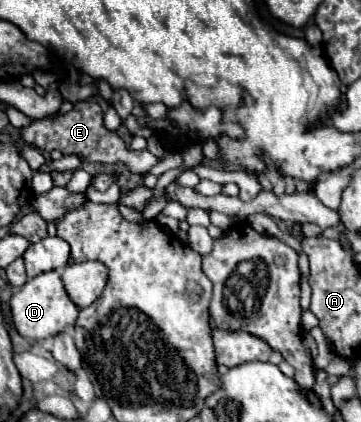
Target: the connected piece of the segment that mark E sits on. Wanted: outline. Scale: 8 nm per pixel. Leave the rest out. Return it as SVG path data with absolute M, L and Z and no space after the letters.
M87 100L87 102L79 102L73 106L71 112L67 114L59 114L57 118L49 120L49 118L43 118L43 120L33 120L31 126L27 128L21 128L21 138L43 150L43 152L51 152L51 150L59 150L63 152L65 156L69 154L75 154L83 160L89 160L89 162L101 162L101 164L117 164L117 162L123 162L129 166L131 172L135 174L141 174L141 176L147 176L149 170L154 167L158 162L156 156L153 156L149 150L141 150L141 152L131 152L125 142L111 130L107 130L103 126L103 112L99 108L97 102L93 100Z

